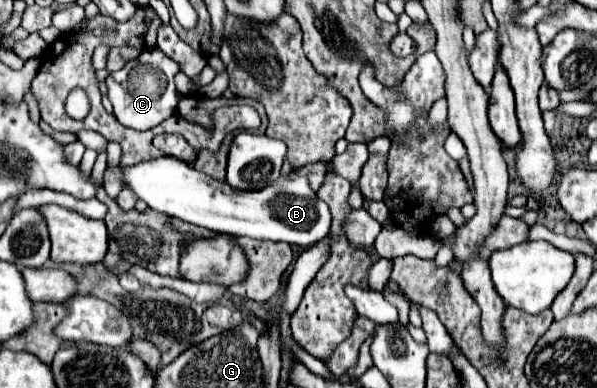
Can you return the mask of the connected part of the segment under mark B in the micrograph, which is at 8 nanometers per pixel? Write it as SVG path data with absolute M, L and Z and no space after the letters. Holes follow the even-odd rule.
M173 157L145 161L121 171L125 187L133 189L135 195L143 199L151 209L193 223L197 227L205 227L209 231L311 247L319 243L331 229L331 211L327 203L317 199L317 193L311 191L305 177L297 177L291 173L281 175L275 185L269 185L265 189L237 191L231 185L215 181L209 175L195 171L191 165ZM277 189L283 189L283 195L277 193Z

